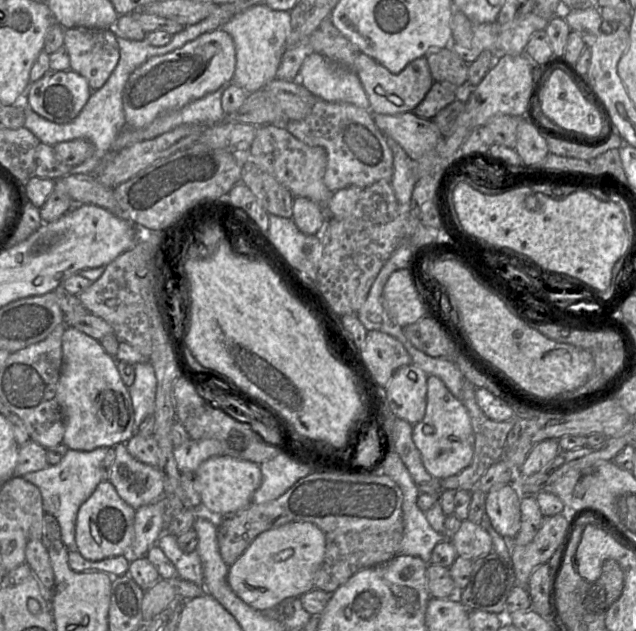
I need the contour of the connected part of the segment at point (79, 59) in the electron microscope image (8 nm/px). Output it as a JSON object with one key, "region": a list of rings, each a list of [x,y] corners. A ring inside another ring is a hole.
{"region":[[[64,29],[63,46],[70,58],[70,69],[87,80],[91,91],[105,84],[120,58],[114,29]]]}

